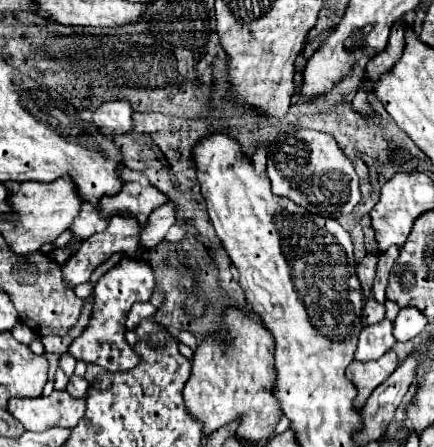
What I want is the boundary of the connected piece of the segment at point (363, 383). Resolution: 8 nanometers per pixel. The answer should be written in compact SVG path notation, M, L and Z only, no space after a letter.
M393 350L385 352L378 360L351 362L349 364L347 378L351 378L355 382L355 386L359 388L357 408L363 408L363 404L367 402L367 398L375 390L375 386L381 384L383 380L387 380L387 376L397 368L397 364L399 364L399 360L397 360Z

